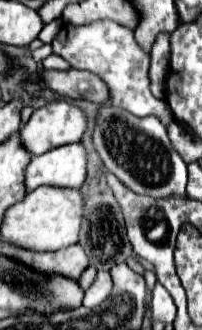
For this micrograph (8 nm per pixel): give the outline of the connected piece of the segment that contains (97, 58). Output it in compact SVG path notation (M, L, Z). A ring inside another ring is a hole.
M109 19L91 23L91 25L79 25L79 27L63 25L57 37L53 39L51 47L53 47L53 53L69 61L71 67L85 69L99 75L109 89L111 105L121 107L137 117L153 115L161 119L165 127L169 127L169 123L173 121L173 115L167 103L163 99L153 97L153 93L149 91L149 55L141 51L131 29L121 27Z

